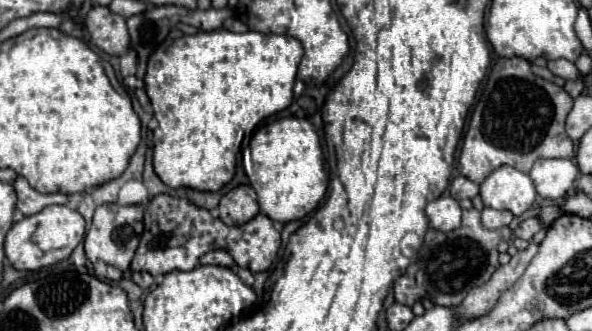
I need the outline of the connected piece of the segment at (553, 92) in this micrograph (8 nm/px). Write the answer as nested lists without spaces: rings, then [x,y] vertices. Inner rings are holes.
[[[501,58],[471,112],[457,164],[459,172],[481,184],[503,164],[529,172],[539,158],[573,158],[575,146],[565,134],[565,118],[571,108],[573,98],[553,82],[535,76],[525,58]]]

